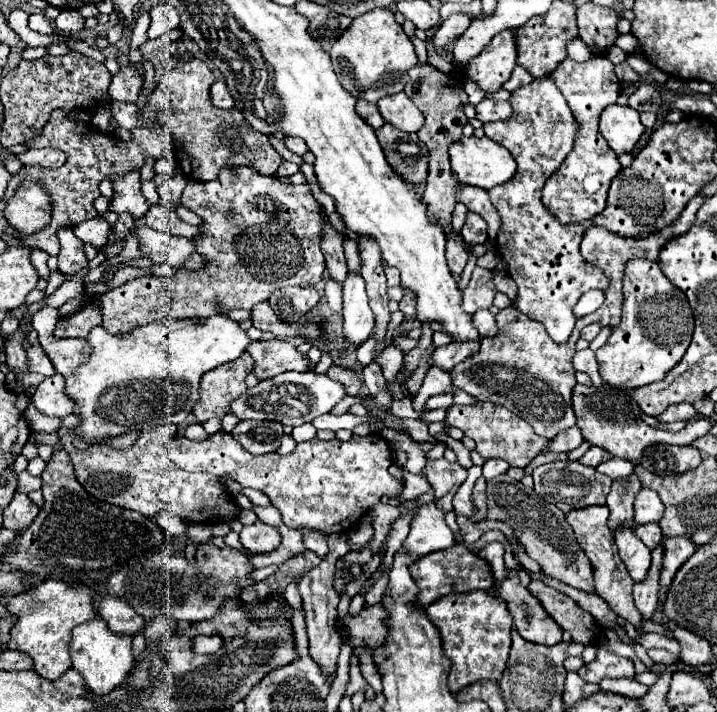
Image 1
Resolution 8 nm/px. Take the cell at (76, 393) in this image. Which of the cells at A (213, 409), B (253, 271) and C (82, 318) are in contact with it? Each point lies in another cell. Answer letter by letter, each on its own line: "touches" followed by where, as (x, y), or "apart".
A: touches (211, 370)
B: touches (163, 320)
C: touches (92, 328)

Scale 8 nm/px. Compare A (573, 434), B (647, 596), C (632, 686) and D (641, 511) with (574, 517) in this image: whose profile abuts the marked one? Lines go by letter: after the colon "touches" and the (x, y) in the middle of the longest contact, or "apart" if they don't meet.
A: apart
B: touches (636, 605)
C: apart
D: apart

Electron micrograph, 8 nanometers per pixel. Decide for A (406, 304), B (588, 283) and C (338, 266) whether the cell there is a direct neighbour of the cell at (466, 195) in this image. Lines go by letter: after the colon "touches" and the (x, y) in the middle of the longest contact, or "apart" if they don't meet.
A: apart
B: touches (498, 215)
C: apart

